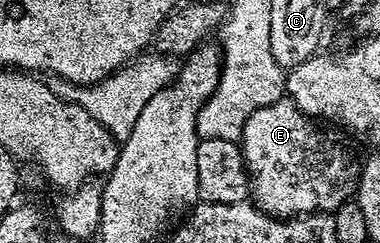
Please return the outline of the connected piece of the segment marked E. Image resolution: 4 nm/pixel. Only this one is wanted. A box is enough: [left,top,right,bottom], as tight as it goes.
[241,97,360,219]

